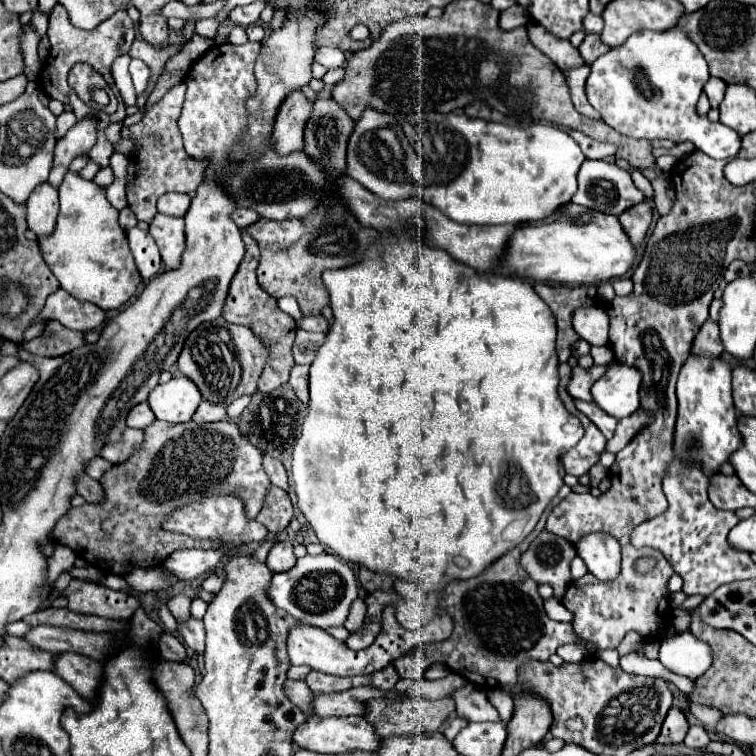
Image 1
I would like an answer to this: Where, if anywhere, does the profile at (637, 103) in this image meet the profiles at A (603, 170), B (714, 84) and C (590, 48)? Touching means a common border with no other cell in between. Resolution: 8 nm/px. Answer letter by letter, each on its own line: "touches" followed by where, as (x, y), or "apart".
A: apart
B: touches (705, 83)
C: touches (600, 56)

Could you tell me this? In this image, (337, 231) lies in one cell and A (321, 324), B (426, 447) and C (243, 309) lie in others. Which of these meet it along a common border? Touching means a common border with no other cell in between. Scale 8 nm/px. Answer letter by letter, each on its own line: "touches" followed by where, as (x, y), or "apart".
A: touches (312, 315)
B: touches (342, 268)
C: touches (258, 264)

